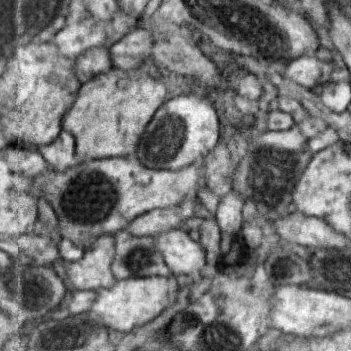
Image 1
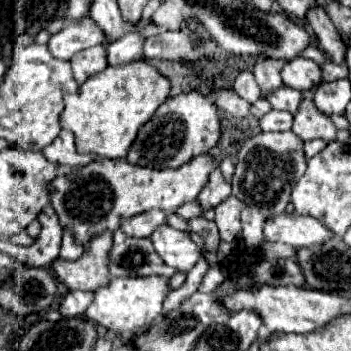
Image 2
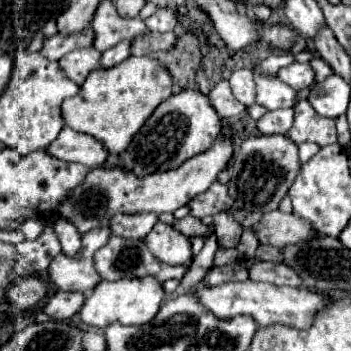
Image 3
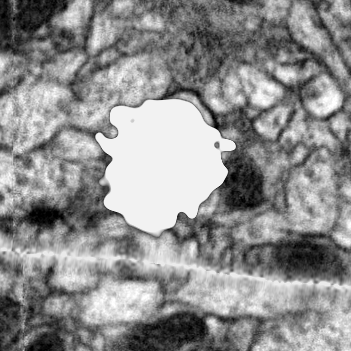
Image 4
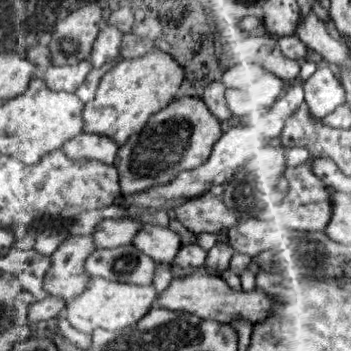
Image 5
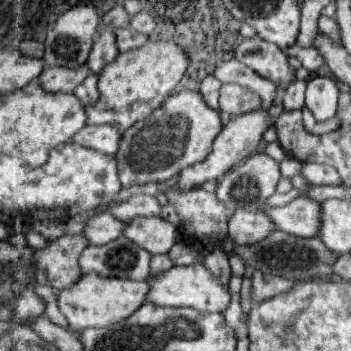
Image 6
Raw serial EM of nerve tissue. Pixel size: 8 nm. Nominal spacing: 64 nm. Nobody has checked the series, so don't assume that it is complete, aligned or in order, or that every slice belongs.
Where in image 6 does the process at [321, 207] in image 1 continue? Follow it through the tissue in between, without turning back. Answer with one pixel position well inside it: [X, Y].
[301, 218]

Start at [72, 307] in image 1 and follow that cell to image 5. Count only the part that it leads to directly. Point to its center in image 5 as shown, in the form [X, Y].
[50, 309]

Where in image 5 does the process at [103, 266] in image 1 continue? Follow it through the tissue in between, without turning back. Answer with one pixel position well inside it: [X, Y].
[67, 278]

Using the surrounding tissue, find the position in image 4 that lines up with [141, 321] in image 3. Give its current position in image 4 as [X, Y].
[146, 322]

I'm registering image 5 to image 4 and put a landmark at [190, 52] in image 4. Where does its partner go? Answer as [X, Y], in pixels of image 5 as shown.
[196, 58]

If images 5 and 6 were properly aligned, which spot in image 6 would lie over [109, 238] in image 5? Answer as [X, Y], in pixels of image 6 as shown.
[108, 233]

